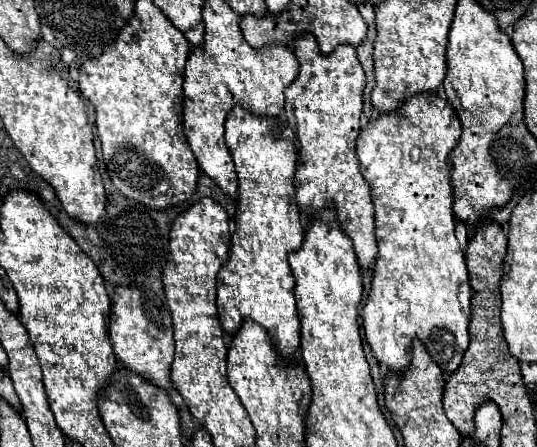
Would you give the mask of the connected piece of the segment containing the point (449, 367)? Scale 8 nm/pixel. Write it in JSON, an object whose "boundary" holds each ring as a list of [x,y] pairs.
{"boundary":[[[415,95],[407,99],[395,115],[379,115],[369,121],[357,139],[361,175],[371,187],[371,199],[375,205],[375,237],[379,247],[369,301],[363,309],[363,329],[377,363],[393,373],[403,373],[411,365],[413,339],[419,339],[427,347],[433,361],[447,375],[457,371],[463,353],[469,347],[473,289],[469,285],[465,255],[455,237],[455,197],[449,177],[449,155],[455,149],[459,135],[459,119],[447,101],[439,95]]]}

